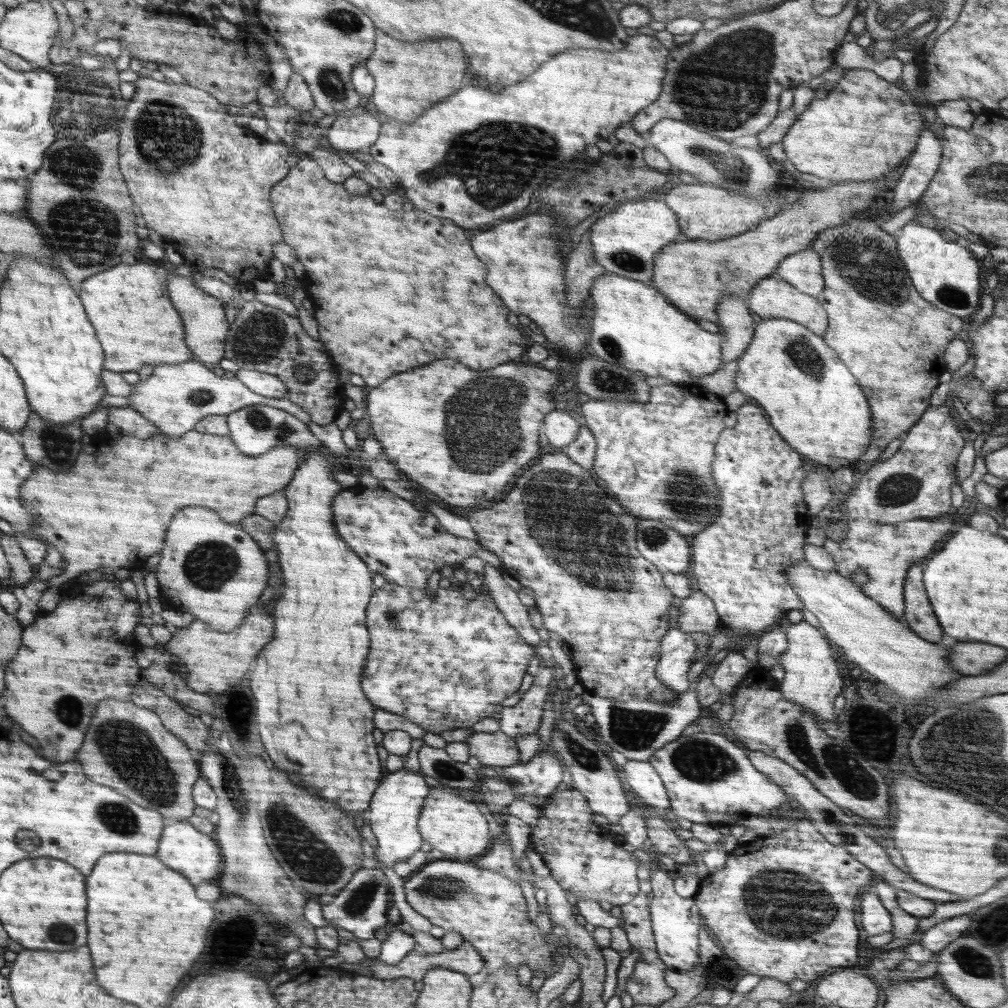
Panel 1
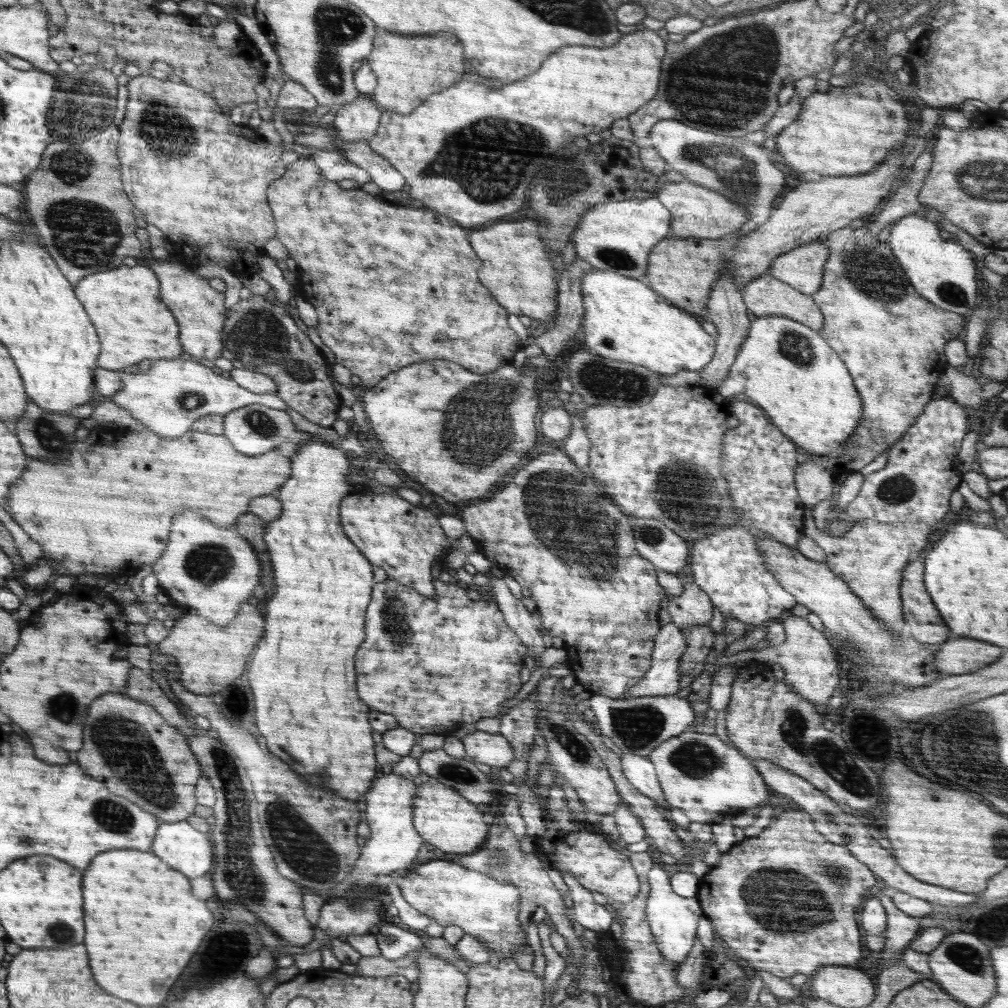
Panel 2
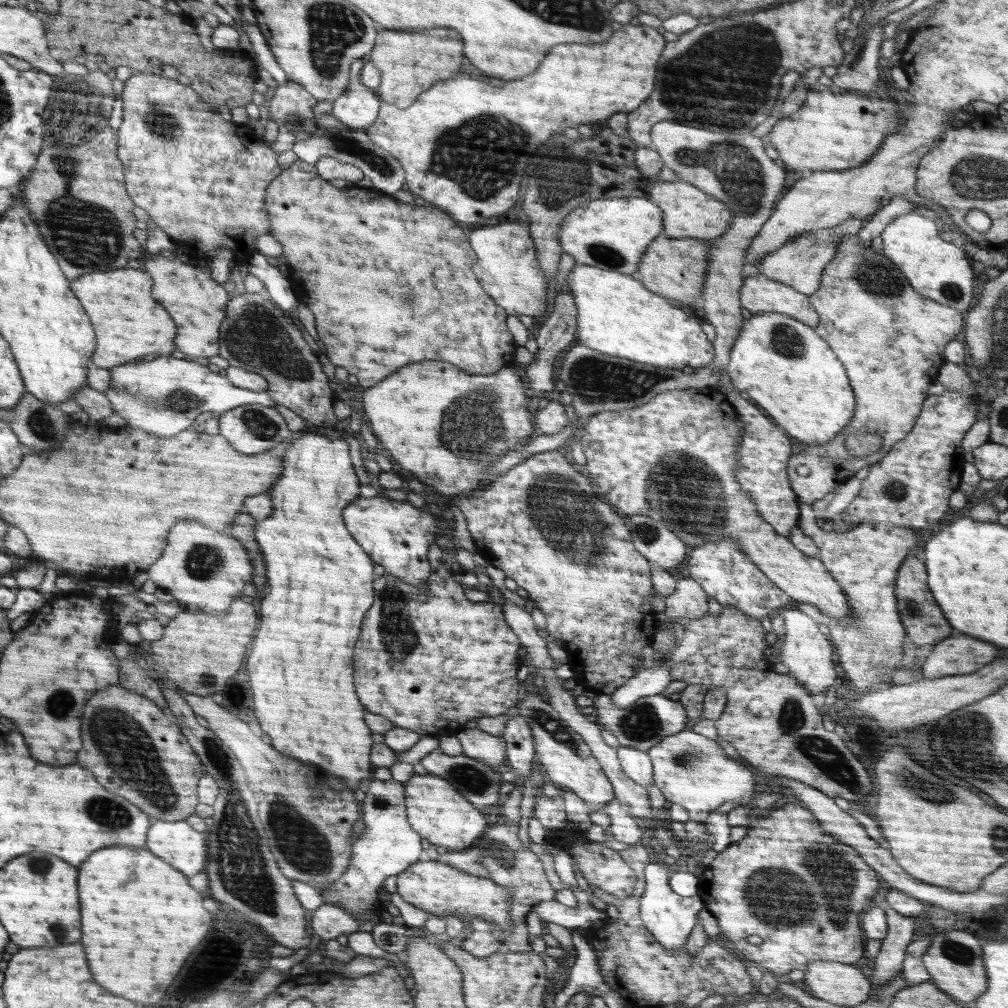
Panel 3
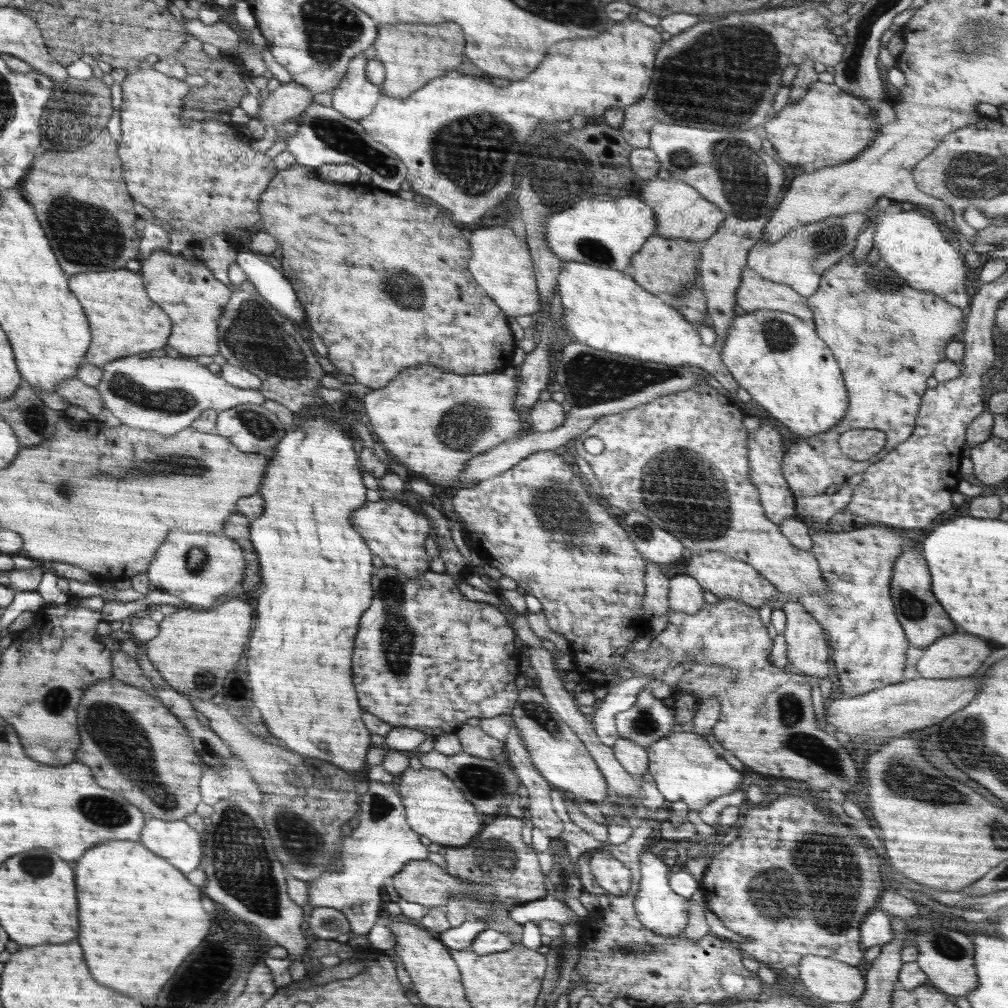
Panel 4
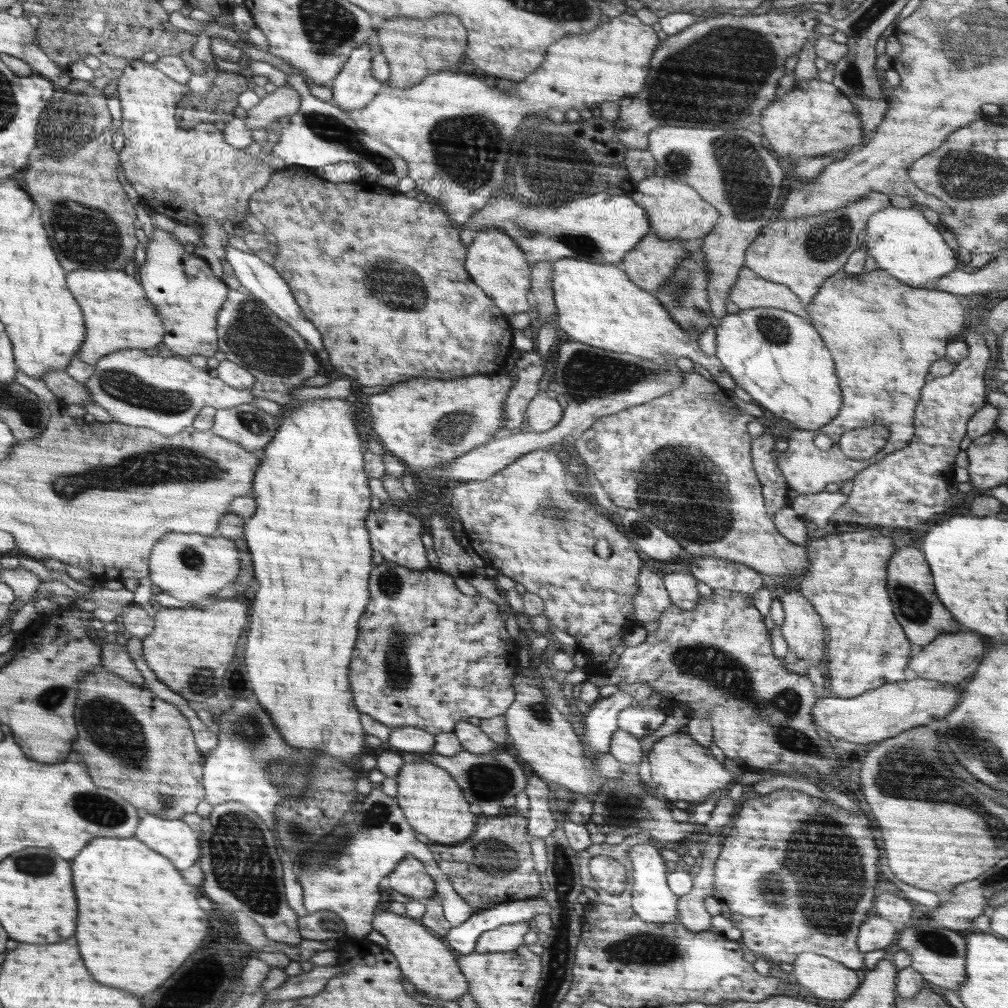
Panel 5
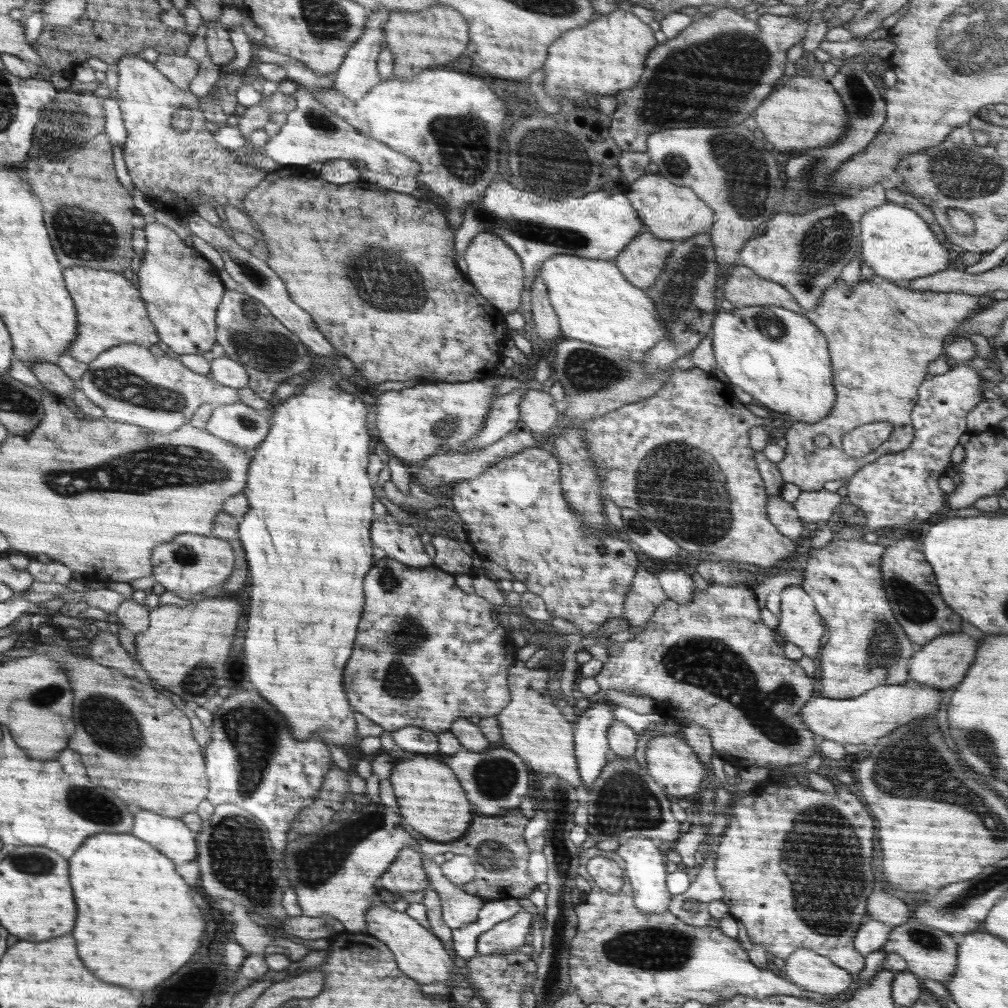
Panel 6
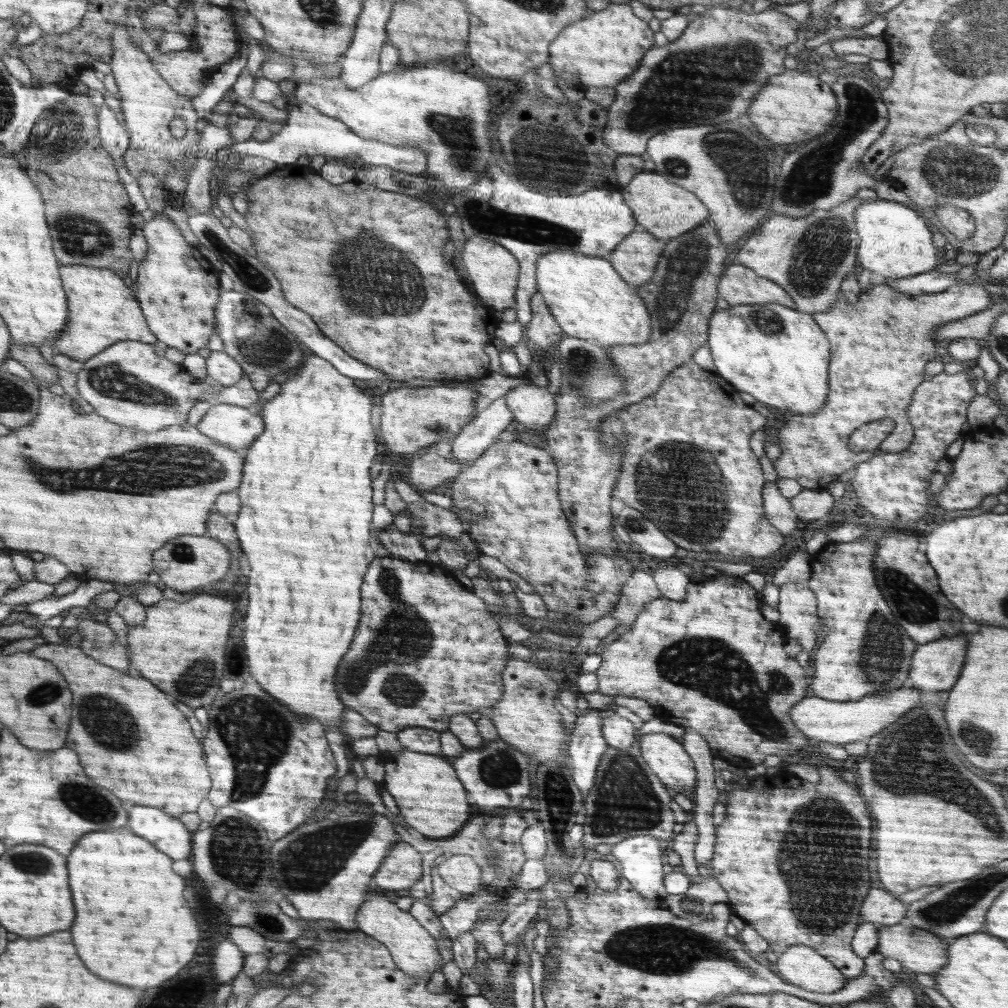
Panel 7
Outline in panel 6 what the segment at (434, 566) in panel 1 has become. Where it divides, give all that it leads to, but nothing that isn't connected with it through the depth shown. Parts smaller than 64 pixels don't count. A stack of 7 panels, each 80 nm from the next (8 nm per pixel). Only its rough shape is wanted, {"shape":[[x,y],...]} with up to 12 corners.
{"shape":[[388,513],[373,522],[386,557],[414,568],[432,565],[411,523]]}

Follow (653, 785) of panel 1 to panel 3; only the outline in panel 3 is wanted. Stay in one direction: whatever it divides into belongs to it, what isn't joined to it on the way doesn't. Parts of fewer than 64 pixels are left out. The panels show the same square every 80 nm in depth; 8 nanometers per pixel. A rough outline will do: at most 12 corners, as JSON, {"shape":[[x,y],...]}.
{"shape":[[620,747],[617,758],[622,771],[645,788],[654,783],[648,753]]}

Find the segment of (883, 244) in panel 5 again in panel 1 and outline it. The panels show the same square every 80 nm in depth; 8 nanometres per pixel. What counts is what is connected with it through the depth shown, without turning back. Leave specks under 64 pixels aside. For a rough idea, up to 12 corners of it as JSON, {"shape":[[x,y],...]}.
{"shape":[[915,219],[898,256],[918,294],[971,319],[980,266],[959,242]]}

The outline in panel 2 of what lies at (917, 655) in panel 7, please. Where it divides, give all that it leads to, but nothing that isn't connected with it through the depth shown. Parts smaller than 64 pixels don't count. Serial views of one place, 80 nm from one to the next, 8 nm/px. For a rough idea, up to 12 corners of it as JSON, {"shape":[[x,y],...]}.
{"shape":[[958,638],[942,644],[940,674],[976,672],[1002,656],[1002,648]]}

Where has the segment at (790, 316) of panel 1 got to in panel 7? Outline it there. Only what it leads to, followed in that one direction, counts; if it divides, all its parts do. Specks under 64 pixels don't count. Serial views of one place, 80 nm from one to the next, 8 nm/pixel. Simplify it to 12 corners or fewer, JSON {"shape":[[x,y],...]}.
{"shape":[[731,264],[721,297],[741,303],[797,304],[778,284]]}

